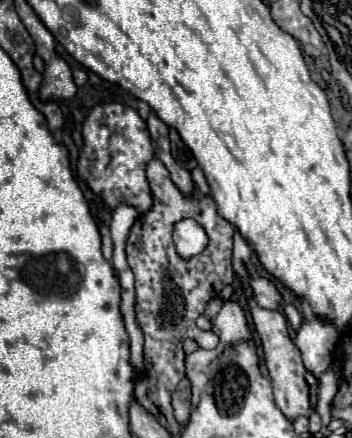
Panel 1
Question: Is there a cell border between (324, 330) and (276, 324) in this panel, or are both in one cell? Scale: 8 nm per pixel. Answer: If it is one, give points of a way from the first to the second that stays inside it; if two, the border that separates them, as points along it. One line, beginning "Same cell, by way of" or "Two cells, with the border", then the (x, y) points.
Two cells, with the border (293, 335), (295, 345), (301, 352), (305, 369), (307, 369), (309, 374), (313, 374), (317, 378)

